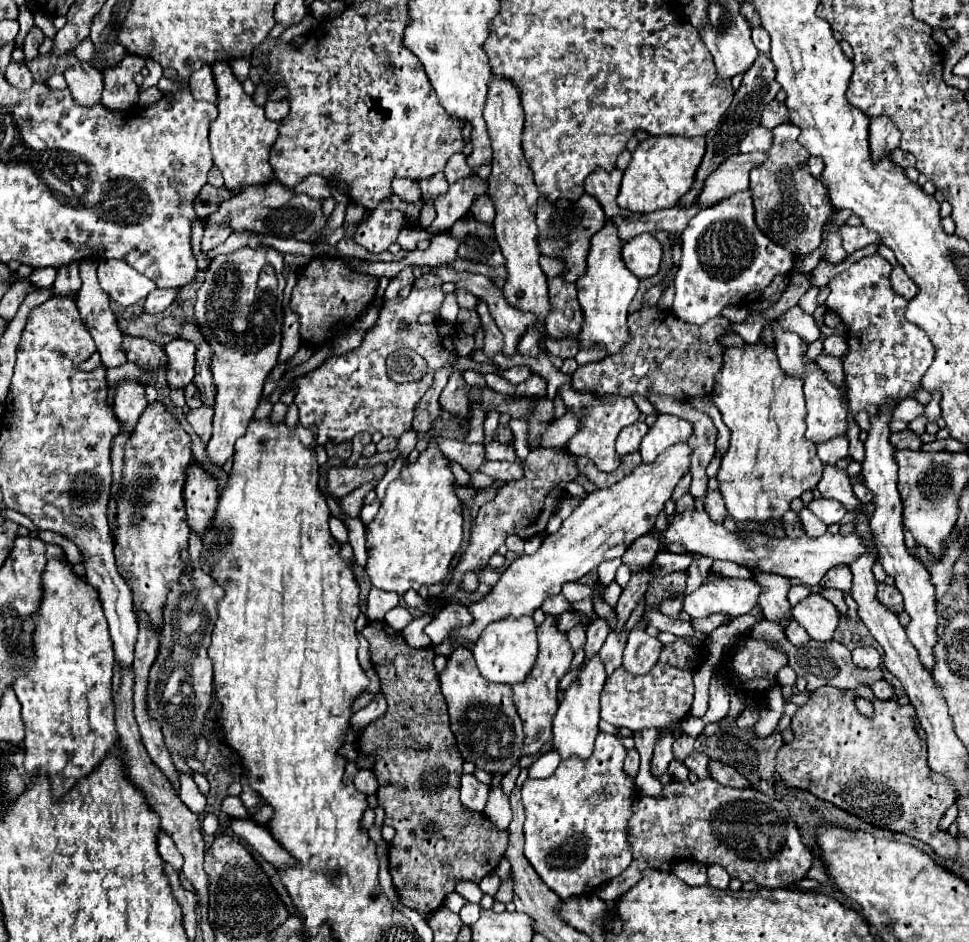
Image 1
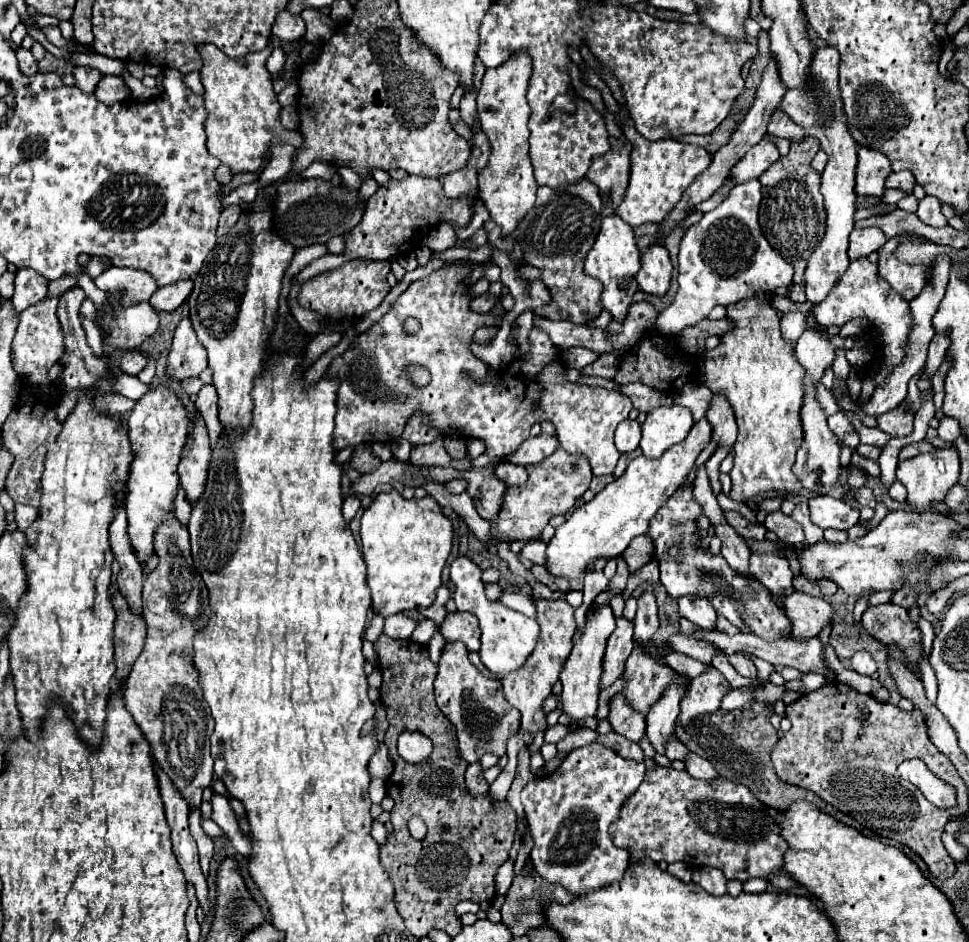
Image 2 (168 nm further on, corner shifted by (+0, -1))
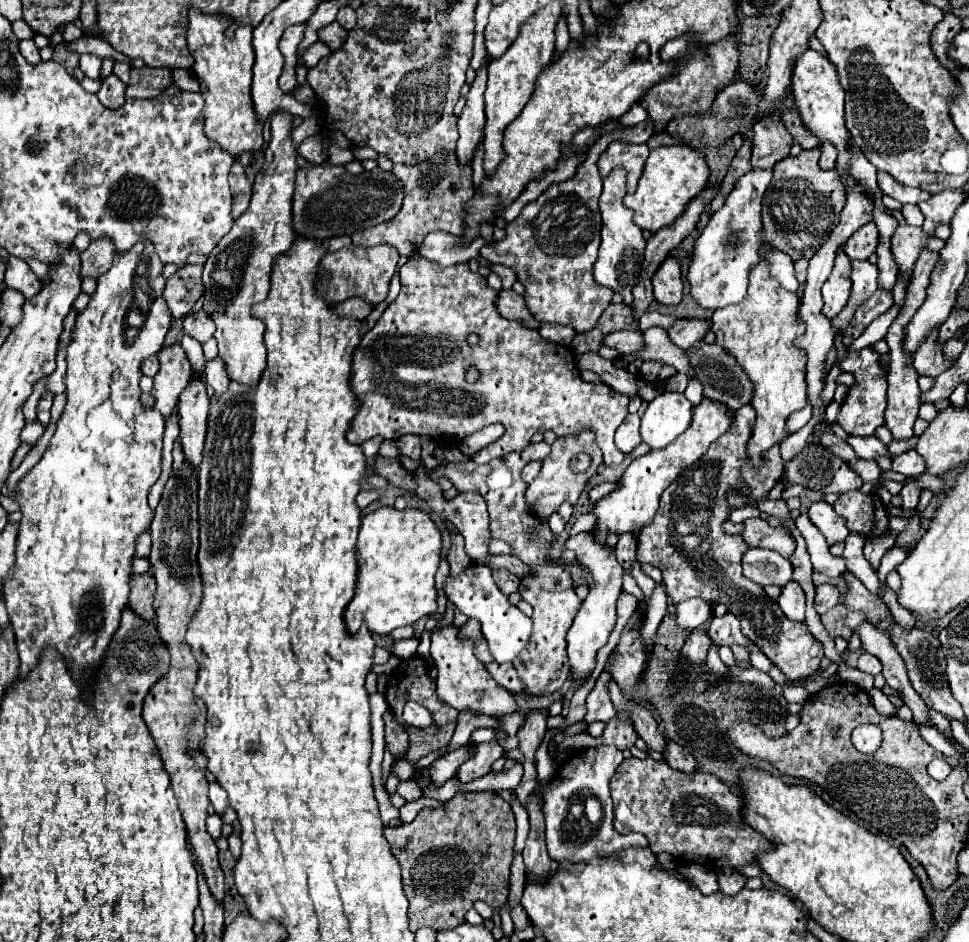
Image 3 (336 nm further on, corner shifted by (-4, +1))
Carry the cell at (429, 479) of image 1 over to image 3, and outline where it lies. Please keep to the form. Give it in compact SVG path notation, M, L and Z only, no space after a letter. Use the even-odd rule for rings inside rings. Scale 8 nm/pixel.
M383 506L367 514L361 522L357 542L357 590L345 610L349 632L357 632L361 622L367 622L371 632L389 634L393 628L413 624L421 616L437 612L435 572L439 568L441 548L441 532L429 512L421 508L395 510Z

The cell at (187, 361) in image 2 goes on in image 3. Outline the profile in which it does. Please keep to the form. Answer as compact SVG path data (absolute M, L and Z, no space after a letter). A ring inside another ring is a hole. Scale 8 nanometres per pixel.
M199 310L199 312L191 312L183 318L183 332L187 336L195 338L197 342L205 344L215 332L215 324L211 322L211 318L205 310Z

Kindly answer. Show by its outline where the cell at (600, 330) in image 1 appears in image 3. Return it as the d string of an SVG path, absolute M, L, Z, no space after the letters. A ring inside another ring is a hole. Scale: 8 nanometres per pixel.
M615 168L603 180L603 194L599 198L603 228L601 228L599 256L597 256L597 262L593 264L593 276L603 286L609 286L613 292L621 294L625 306L631 306L631 302L633 302L631 288L633 288L633 284L637 284L637 276L641 270L645 238L641 234L641 228L633 222L633 210L623 206L623 196L625 196L625 170Z

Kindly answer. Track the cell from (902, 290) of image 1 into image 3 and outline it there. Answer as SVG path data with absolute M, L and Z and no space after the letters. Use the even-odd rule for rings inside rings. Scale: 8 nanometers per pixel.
M901 222L891 242L891 252L899 268L899 276L909 284L913 274L913 264L917 262L917 256L921 256L921 248L933 248L933 252L939 252L943 246L945 246L943 240L935 236L925 236L923 228Z

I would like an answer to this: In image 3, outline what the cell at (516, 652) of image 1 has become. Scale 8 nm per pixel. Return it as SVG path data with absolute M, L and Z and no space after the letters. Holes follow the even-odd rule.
M477 564L467 566L457 578L451 578L451 576L447 578L445 592L447 592L447 598L465 616L471 616L481 622L483 636L489 644L489 650L491 650L495 662L499 662L499 664L511 662L513 658L517 658L521 654L525 644L529 644L529 636L531 636L531 628L533 628L531 618L525 616L517 606L513 606L507 600L507 596L495 586L495 582L491 578L491 568L477 566Z

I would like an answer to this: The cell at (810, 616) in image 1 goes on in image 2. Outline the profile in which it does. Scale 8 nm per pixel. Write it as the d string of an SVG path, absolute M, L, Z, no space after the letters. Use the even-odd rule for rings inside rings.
M795 590L785 598L785 616L793 624L793 638L809 640L815 638L825 624L829 624L831 606L823 598L813 598Z

